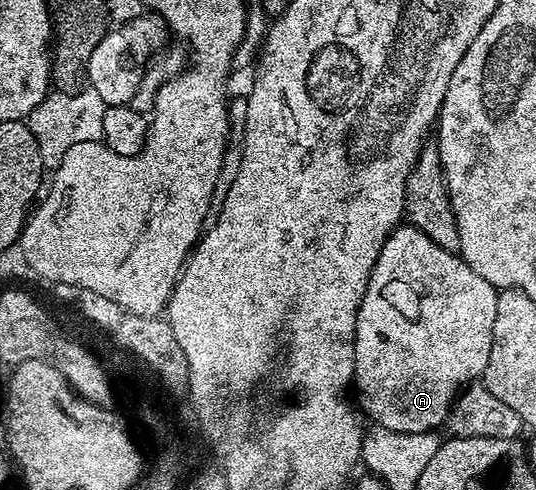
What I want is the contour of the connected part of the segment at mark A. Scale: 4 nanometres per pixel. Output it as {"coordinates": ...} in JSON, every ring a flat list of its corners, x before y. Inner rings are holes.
{"coordinates":[[410,222,400,223,399,227,391,231,390,238,384,242,381,254,371,271,369,286,365,290,365,298,361,298,361,306,357,310,357,330,355,331,355,375,353,377,354,391,359,391,358,403,363,403,362,411,372,416,374,423,389,430,399,432,434,432,442,429,447,422,451,407,455,405,455,398,468,384,478,381,483,375,485,366,489,362,489,350,493,346,493,318,497,318,497,298,499,292,481,278,466,264,463,257,441,250,433,238,425,238,421,230,417,230]]}

